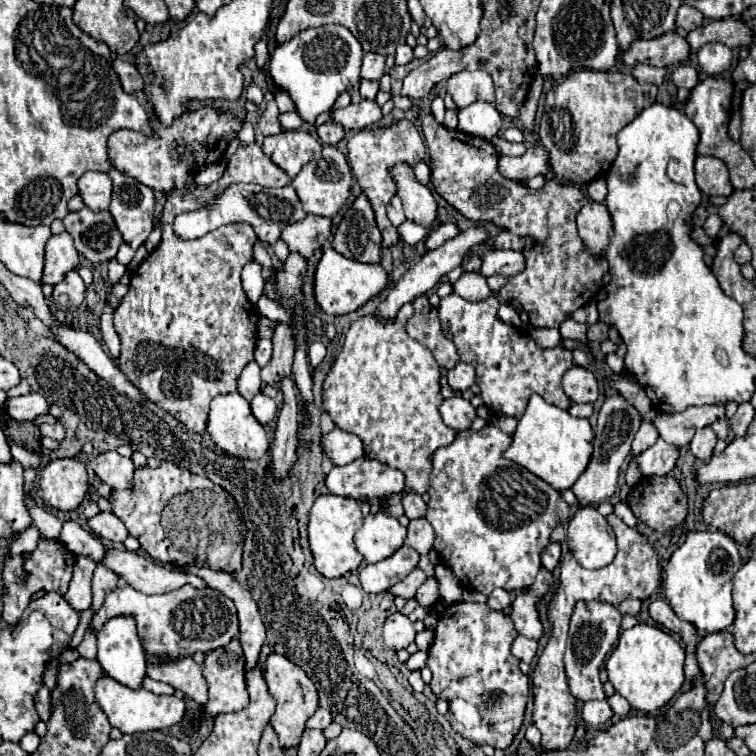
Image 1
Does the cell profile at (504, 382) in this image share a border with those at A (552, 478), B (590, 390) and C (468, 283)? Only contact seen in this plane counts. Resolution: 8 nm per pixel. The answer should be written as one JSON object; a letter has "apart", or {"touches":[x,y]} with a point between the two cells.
{"A":{"touches":[545,401]},"B":{"touches":[563,388]},"C":{"touches":[472,300]}}

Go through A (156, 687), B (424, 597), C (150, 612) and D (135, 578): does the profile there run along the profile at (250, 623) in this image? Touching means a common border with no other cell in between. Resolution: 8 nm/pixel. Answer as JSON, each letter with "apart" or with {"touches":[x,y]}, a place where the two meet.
{"A":"apart","B":"apart","C":{"touches":[231,601]},"D":{"touches":[193,574]}}

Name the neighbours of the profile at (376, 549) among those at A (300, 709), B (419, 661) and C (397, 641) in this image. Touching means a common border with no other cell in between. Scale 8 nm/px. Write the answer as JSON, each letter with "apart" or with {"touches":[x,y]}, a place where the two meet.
{"A":"apart","B":"apart","C":"apart"}

